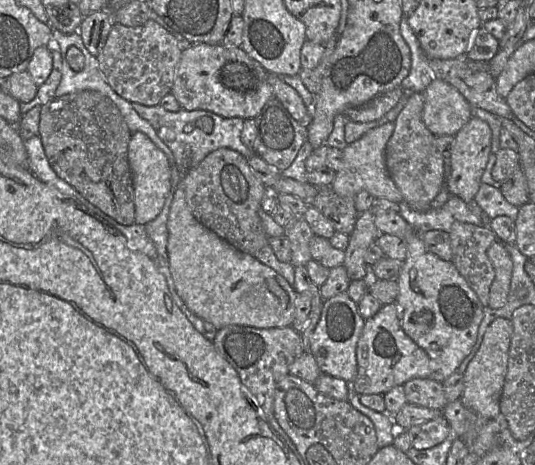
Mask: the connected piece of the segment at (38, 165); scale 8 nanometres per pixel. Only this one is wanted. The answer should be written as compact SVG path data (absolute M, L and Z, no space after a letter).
M38 136L31 137L24 141L24 147L28 156L28 169L41 182L53 186L66 195L71 195L87 209L95 213L95 206L87 201L70 184L62 180L51 168L45 155L41 139Z

